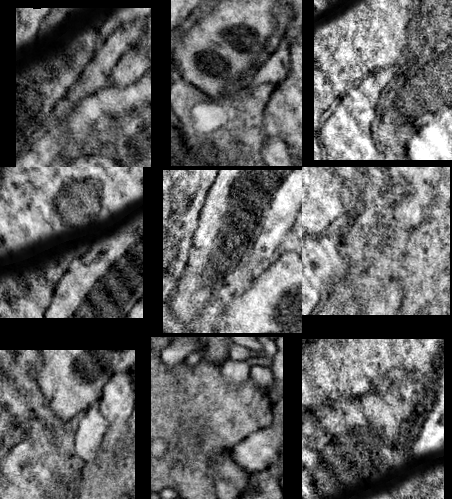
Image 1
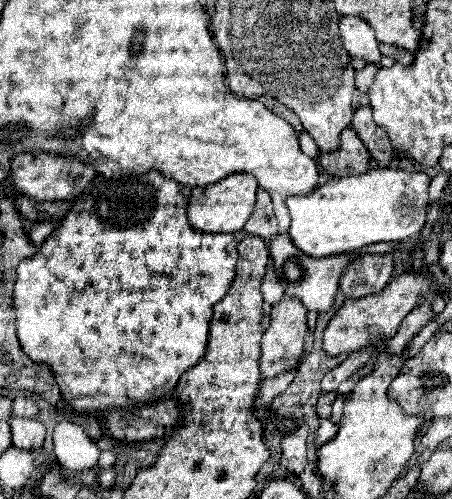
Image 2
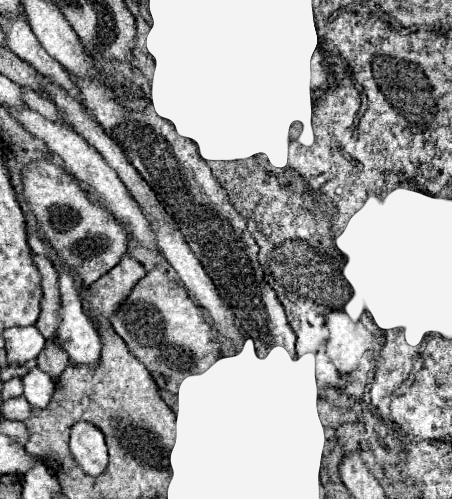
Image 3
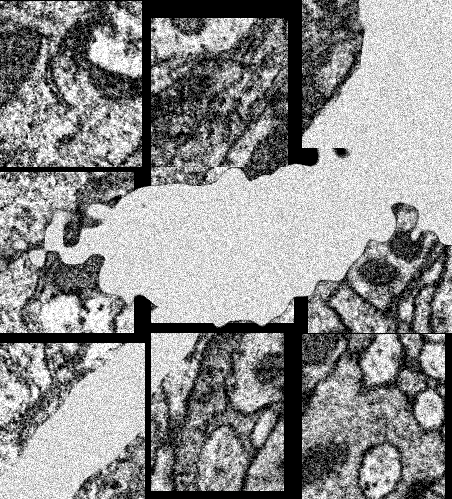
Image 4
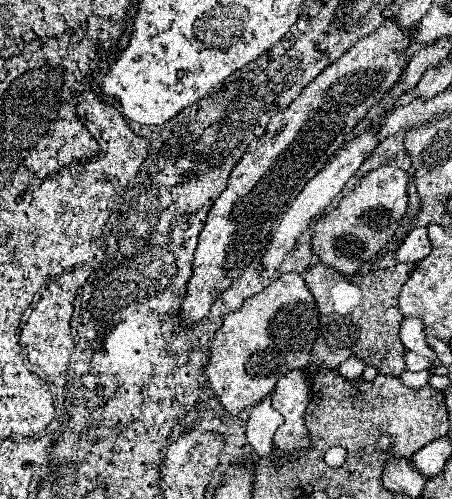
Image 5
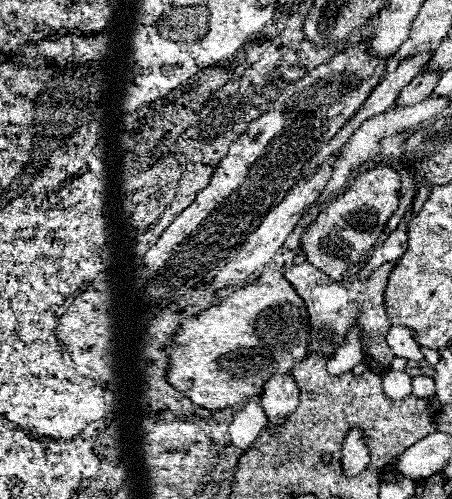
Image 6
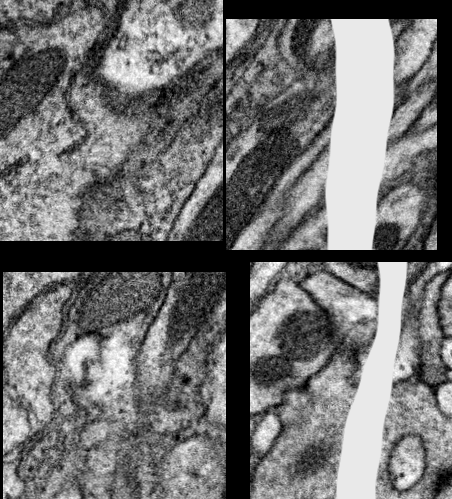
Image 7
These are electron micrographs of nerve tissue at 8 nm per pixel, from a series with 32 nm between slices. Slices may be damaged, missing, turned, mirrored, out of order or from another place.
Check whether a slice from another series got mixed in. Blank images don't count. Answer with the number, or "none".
2

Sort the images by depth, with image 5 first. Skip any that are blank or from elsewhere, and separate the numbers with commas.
5, 1, 6, 7, 4, 3

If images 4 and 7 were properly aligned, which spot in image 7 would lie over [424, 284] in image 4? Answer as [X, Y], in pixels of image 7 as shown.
[438, 269]

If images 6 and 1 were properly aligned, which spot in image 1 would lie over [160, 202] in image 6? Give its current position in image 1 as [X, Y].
[190, 182]

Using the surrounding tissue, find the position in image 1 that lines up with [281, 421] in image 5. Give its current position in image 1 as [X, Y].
[108, 427]

